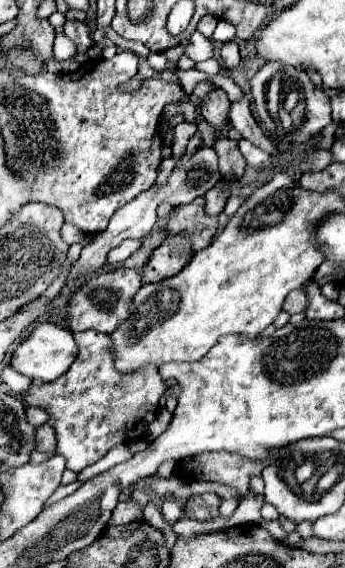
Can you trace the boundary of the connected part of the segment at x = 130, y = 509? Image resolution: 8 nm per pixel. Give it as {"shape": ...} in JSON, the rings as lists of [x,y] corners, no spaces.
{"shape":[[[129,498],[117,504],[117,508],[113,510],[113,516],[109,518],[109,526],[121,526],[121,524],[137,522],[137,520],[143,520],[143,510],[133,498]]]}

